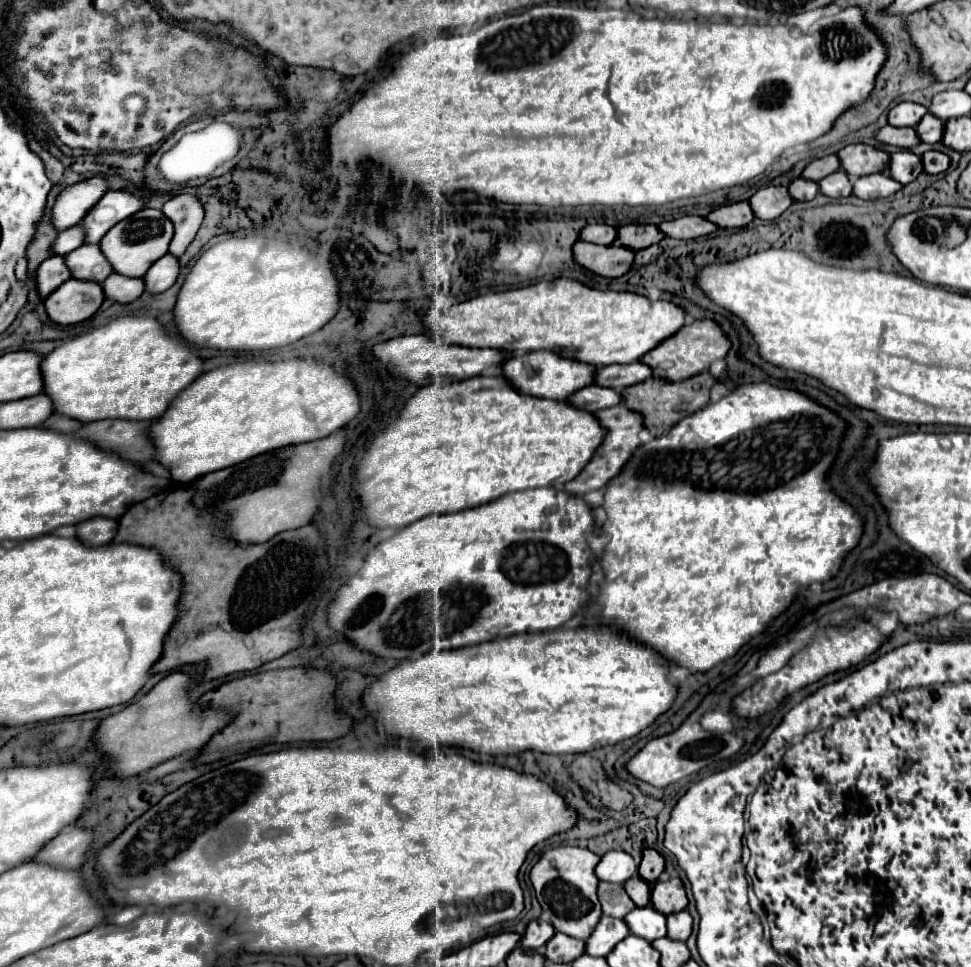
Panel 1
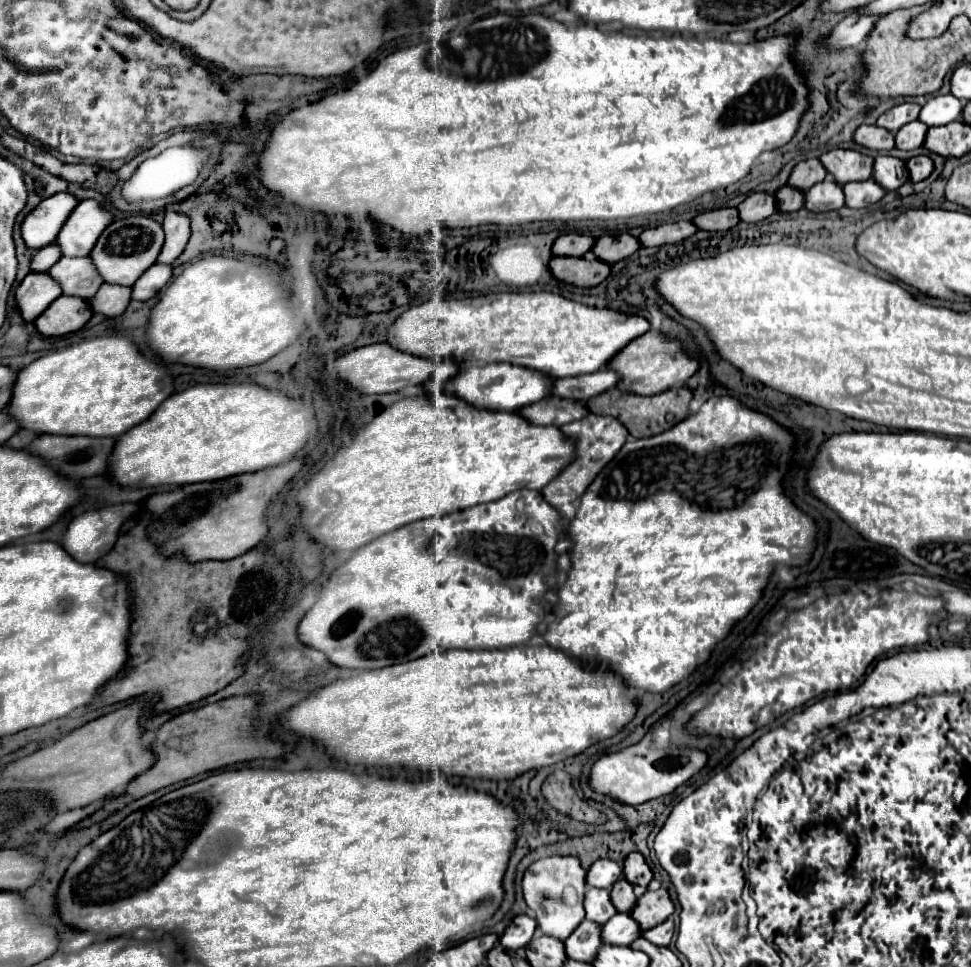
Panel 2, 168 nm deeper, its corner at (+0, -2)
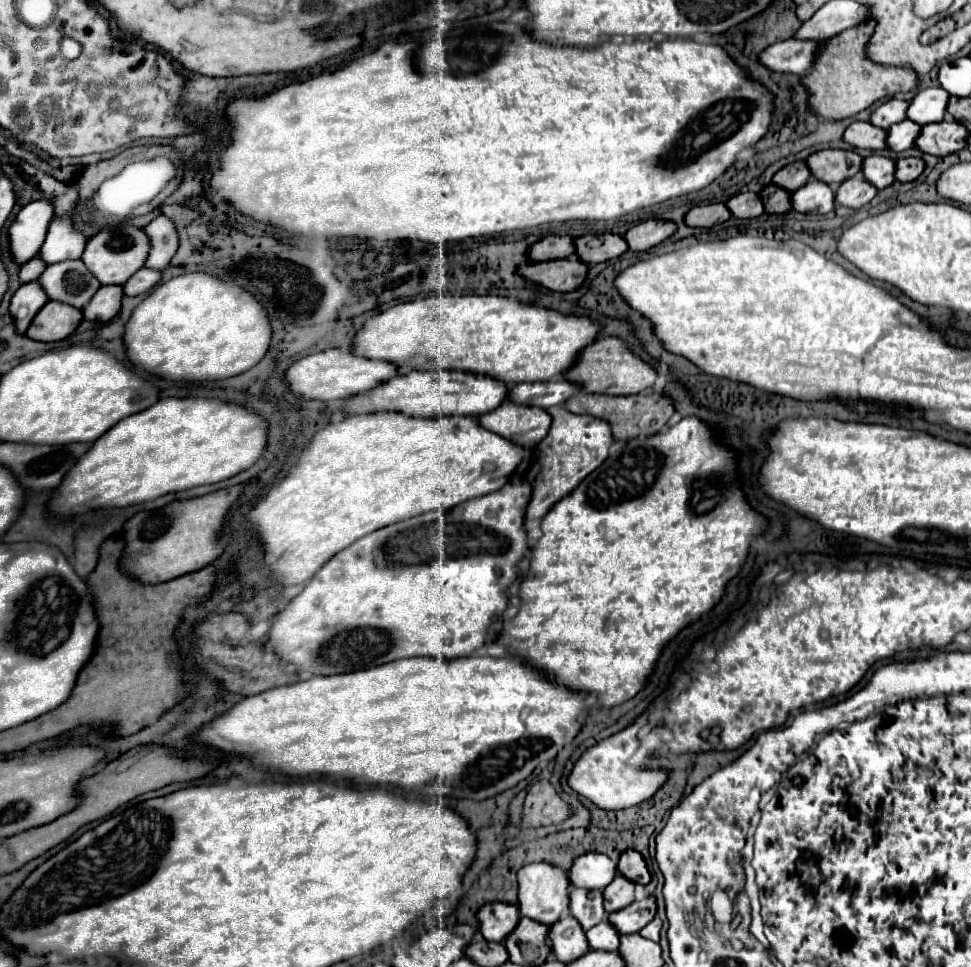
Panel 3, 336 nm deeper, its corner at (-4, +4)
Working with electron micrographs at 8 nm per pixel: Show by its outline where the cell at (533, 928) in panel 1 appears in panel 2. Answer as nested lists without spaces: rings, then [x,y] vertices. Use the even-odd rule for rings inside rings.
[[[518,915],[506,929],[506,933],[500,937],[500,945],[506,949],[524,949],[528,947],[530,939],[534,937],[534,931],[538,929],[538,923],[528,915]]]

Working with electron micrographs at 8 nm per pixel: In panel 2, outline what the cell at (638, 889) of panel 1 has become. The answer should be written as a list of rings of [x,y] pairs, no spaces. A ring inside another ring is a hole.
[[[620,879],[614,883],[612,887],[612,903],[616,905],[618,911],[630,913],[634,909],[636,903],[636,893],[634,893],[634,885],[628,883],[626,879]]]

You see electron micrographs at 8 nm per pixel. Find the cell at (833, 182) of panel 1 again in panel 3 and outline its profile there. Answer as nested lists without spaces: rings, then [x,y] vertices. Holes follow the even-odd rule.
[[[808,181],[790,193],[792,209],[798,213],[830,213],[834,209],[834,191],[822,181]]]

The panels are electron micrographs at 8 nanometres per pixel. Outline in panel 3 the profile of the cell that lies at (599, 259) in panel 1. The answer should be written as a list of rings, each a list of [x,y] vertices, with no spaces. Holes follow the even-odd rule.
[[[556,259],[544,263],[522,263],[518,275],[538,283],[550,291],[568,293],[582,285],[586,279],[586,265],[578,259]]]

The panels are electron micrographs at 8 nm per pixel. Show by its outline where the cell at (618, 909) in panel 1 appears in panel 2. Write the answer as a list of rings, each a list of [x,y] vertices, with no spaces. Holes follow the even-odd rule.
[[[588,887],[584,907],[586,907],[586,919],[592,919],[592,921],[602,923],[602,925],[618,913],[614,903],[610,903],[610,891],[608,889]]]

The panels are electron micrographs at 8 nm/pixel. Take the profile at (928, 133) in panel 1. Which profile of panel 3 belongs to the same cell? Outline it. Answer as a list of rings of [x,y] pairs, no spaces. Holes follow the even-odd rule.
[[[900,121],[898,125],[892,125],[888,129],[888,141],[886,141],[886,147],[890,151],[904,151],[904,149],[910,149],[916,141],[920,133],[920,127],[914,123],[914,121]]]

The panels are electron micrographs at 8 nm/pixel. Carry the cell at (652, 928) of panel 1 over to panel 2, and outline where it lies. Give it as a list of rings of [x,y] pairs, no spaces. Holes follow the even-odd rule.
[[[616,913],[608,923],[602,927],[602,939],[610,945],[630,945],[634,939],[642,937],[642,929],[638,923],[630,919],[630,913]]]

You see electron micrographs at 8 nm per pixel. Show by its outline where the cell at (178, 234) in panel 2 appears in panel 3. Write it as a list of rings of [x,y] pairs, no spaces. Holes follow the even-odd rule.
[[[158,215],[152,223],[144,227],[144,233],[148,233],[150,237],[150,253],[144,267],[158,271],[166,269],[178,249],[178,235],[172,221],[164,215]]]

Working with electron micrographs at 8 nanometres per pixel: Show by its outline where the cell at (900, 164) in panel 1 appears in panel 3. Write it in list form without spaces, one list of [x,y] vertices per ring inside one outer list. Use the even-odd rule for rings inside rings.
[[[870,155],[862,159],[862,175],[868,183],[872,183],[876,189],[884,189],[894,183],[894,161],[888,157]]]

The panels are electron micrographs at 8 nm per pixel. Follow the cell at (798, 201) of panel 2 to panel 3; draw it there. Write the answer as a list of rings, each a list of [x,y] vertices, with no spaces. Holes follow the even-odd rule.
[[[766,185],[762,191],[760,191],[760,199],[764,203],[764,211],[766,213],[788,213],[792,209],[792,203],[790,203],[790,193],[776,187],[776,185]]]

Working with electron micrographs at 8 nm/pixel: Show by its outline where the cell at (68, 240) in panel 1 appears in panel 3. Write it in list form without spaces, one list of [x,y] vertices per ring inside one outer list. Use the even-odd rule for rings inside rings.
[[[34,257],[34,259],[30,259],[26,265],[22,265],[20,267],[20,283],[30,283],[30,281],[36,281],[36,277],[42,273],[46,269],[46,265],[44,265],[44,261],[42,259],[38,259],[38,257]]]

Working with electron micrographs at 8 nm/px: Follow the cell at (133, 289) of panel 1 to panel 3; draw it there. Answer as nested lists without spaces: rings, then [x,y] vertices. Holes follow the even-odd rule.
[[[120,285],[100,287],[98,293],[92,297],[92,301],[82,309],[84,319],[86,321],[100,321],[100,323],[110,321],[120,311],[122,295],[124,295],[124,291]]]

